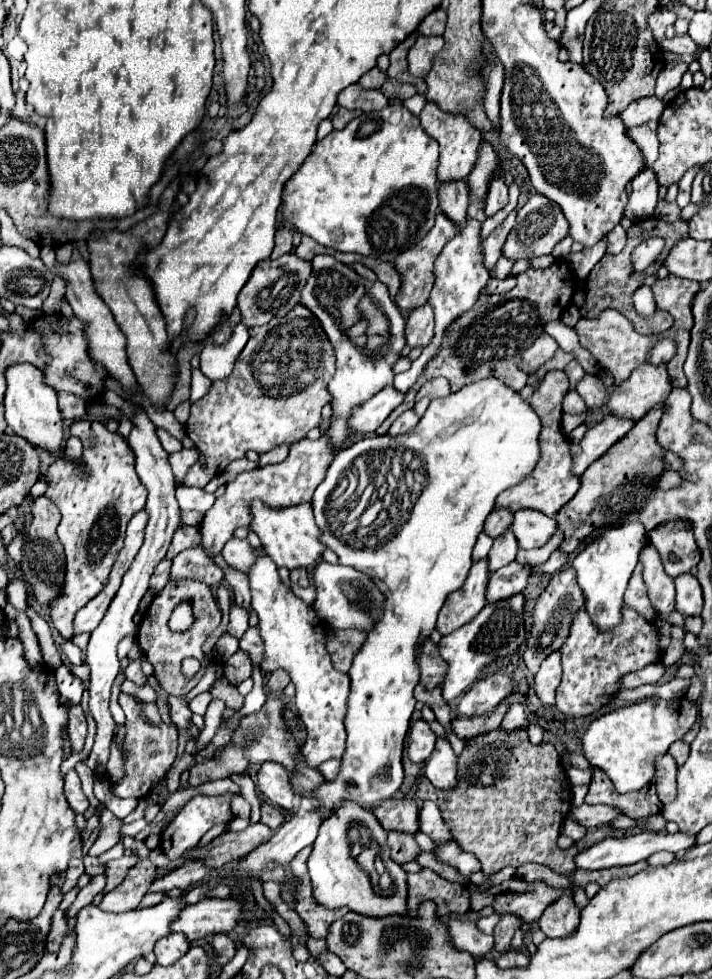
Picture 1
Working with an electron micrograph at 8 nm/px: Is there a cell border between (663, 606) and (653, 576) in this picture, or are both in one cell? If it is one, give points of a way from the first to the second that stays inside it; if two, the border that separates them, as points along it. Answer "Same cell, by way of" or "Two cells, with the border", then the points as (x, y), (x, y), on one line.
Same cell, by way of (654, 591)

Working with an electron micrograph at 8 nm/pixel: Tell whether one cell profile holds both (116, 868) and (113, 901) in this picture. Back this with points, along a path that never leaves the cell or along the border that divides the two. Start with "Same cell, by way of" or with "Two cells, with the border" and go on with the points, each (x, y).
Two cells, with the border (104, 894), (111, 892), (118, 884), (121, 884), (122, 880), (129, 874), (129, 871), (137, 865), (139, 859)

